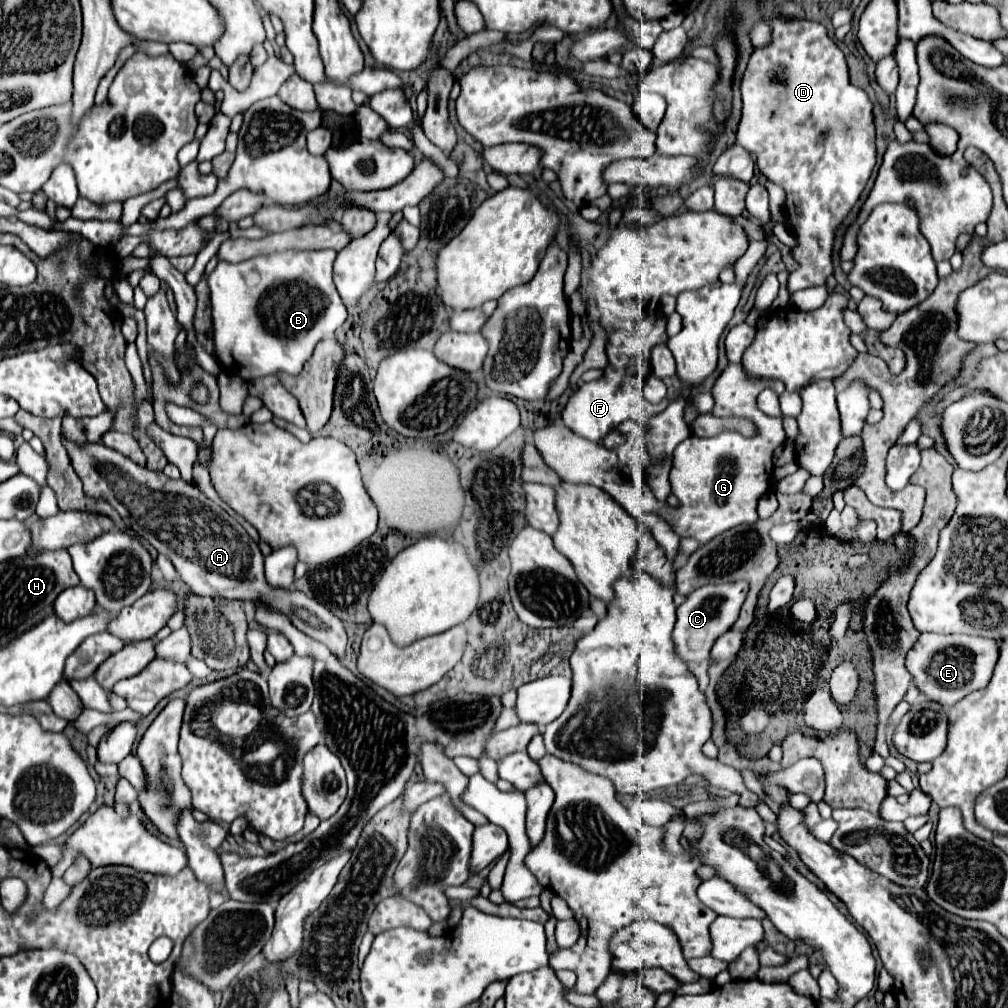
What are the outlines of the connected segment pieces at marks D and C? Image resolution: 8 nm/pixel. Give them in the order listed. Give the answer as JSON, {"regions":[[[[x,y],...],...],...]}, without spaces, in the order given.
{"regions":[[[[773,16],[769,20],[771,26],[771,42],[763,48],[755,48],[755,52],[751,54],[749,62],[747,62],[747,70],[741,78],[741,96],[743,96],[743,116],[739,122],[739,130],[737,130],[737,144],[741,144],[745,150],[751,150],[757,156],[757,168],[759,172],[773,184],[781,186],[787,192],[787,202],[785,202],[785,216],[787,216],[787,224],[791,228],[791,232],[795,234],[799,246],[793,250],[795,260],[799,262],[799,270],[789,274],[787,280],[787,292],[793,294],[797,290],[805,290],[811,286],[823,286],[825,278],[831,274],[831,246],[833,246],[833,234],[837,230],[837,226],[843,222],[843,218],[847,216],[847,212],[853,208],[853,204],[857,202],[859,194],[863,192],[871,170],[875,166],[875,126],[873,126],[873,106],[867,98],[867,94],[861,88],[855,88],[849,82],[849,72],[847,72],[847,62],[845,62],[845,54],[837,48],[837,44],[827,36],[827,28],[819,22],[809,22],[809,20],[797,20],[797,18],[783,18],[783,16]]],[[[743,580],[721,586],[701,586],[695,592],[691,592],[689,598],[677,608],[677,624],[673,630],[673,642],[677,644],[677,654],[681,654],[685,662],[709,660],[713,642],[735,624],[739,610],[747,598],[747,592],[749,584]]]]}

